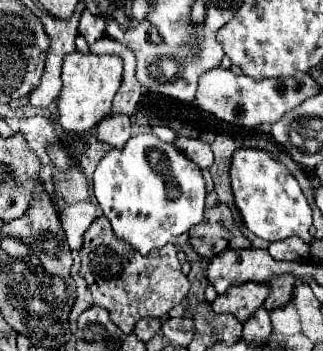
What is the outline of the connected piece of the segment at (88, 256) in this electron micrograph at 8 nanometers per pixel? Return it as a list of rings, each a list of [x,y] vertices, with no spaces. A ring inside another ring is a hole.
[[[97,217],[85,231],[79,275],[85,279],[87,289],[93,295],[93,303],[109,311],[111,321],[125,333],[135,331],[135,323],[143,317],[163,317],[175,305],[179,305],[189,293],[189,281],[181,271],[177,259],[177,249],[173,243],[153,251],[151,255],[139,255],[135,249],[127,247],[121,239],[115,239],[111,225],[105,217]]]

